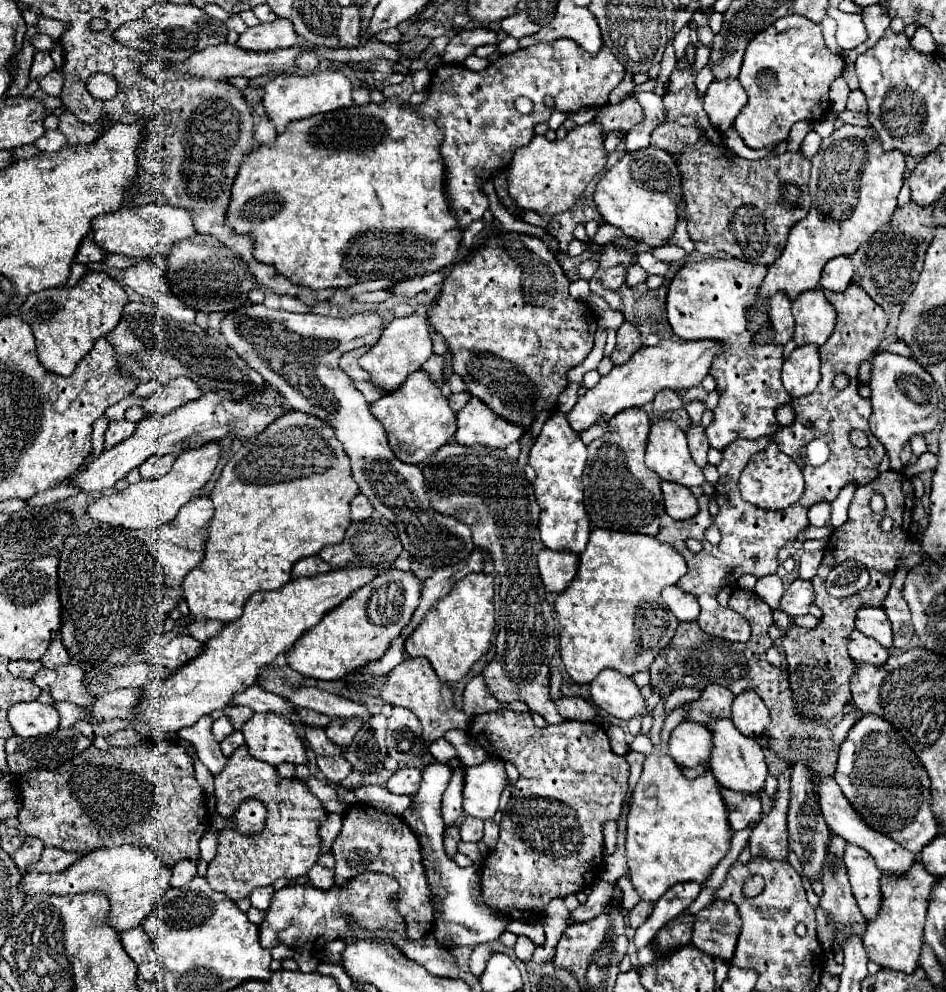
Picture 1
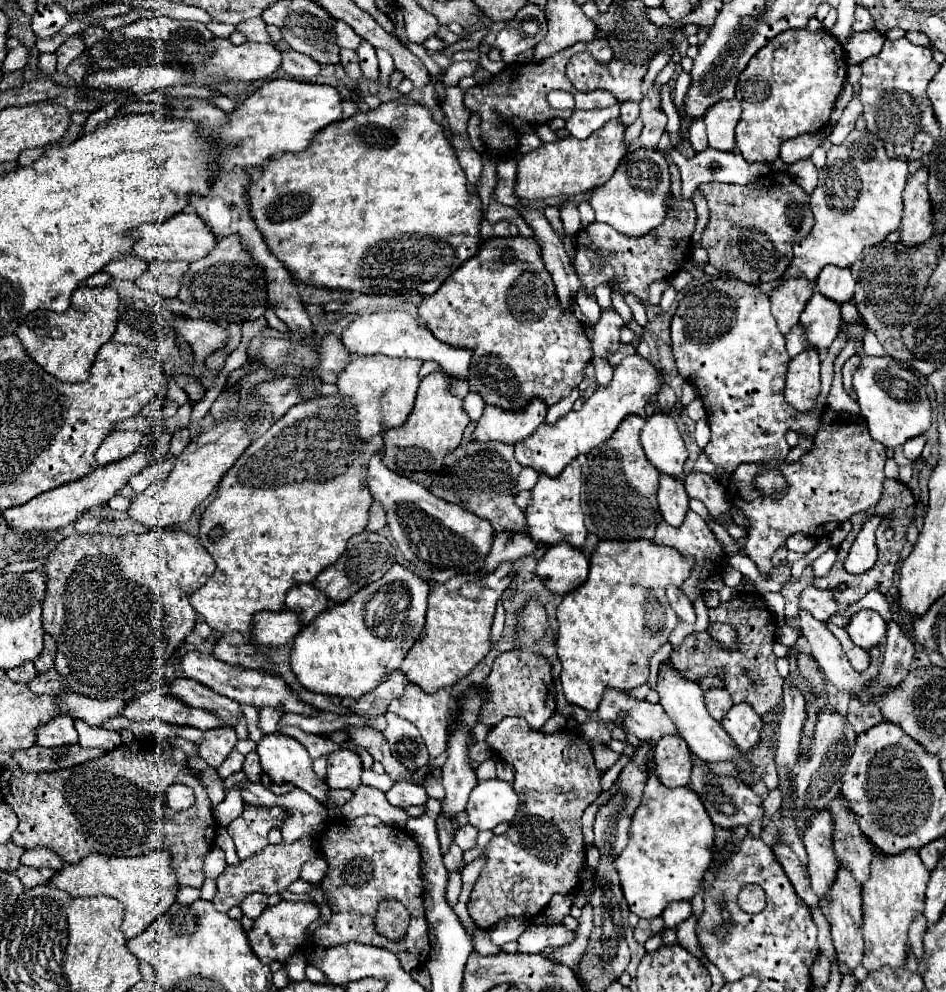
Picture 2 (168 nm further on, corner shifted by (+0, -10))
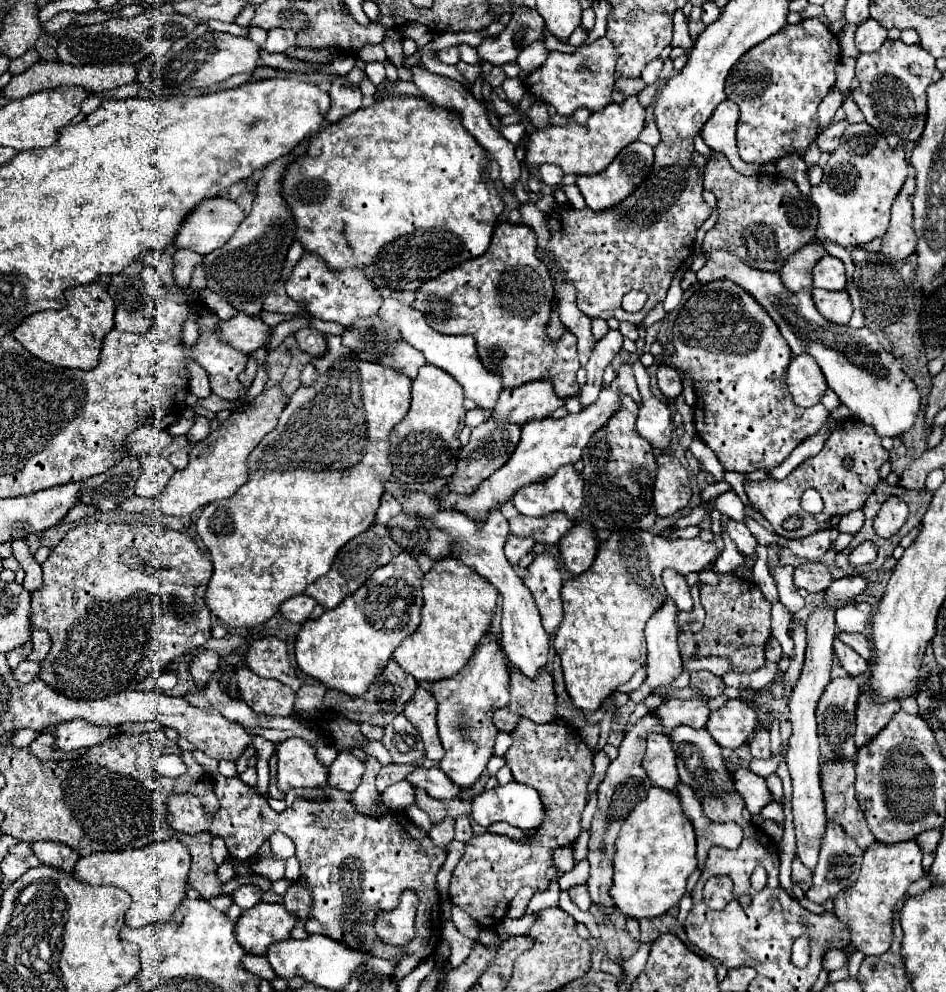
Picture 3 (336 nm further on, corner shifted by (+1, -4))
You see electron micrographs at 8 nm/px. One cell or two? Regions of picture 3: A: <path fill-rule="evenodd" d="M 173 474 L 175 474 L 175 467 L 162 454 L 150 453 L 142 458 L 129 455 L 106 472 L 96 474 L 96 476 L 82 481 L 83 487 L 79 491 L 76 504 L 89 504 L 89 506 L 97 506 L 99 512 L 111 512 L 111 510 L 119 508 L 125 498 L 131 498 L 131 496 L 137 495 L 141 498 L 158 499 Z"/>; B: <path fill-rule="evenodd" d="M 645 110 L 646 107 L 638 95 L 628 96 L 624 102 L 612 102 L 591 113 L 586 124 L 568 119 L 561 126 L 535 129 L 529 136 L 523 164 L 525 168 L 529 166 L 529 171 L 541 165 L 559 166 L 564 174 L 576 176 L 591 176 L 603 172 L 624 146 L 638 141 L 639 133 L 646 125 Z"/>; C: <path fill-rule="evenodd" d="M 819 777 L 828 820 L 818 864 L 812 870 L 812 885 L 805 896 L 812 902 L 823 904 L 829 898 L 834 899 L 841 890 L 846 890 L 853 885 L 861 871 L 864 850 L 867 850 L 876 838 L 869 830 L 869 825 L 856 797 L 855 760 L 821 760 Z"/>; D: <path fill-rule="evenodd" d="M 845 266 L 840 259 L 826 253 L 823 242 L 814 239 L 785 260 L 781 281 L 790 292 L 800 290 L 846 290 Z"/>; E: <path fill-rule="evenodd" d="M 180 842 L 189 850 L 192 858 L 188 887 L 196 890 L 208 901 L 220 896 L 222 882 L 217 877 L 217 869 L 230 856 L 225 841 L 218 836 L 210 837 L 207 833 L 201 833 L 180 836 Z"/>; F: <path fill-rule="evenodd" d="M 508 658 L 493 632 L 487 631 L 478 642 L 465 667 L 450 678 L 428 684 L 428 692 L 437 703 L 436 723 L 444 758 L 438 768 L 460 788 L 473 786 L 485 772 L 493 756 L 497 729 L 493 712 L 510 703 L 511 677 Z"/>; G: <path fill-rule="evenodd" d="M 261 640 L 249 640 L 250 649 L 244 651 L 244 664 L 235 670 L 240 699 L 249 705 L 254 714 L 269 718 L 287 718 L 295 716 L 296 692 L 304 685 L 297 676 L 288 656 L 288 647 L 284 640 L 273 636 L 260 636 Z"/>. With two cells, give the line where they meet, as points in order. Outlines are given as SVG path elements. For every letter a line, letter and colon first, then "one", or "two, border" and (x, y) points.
A: two, border (141, 458), (141, 471), (135, 482), (135, 494)
B: one
C: two, border (828, 820), (832, 819), (837, 822), (863, 850)
D: two, border (826, 255), (823, 255), (812, 267), (813, 288)
E: two, border (212, 837), (210, 840), (210, 857), (217, 866)
F: one
G: two, border (243, 665), (246, 665), (262, 677), (276, 679), (284, 683), (295, 693)

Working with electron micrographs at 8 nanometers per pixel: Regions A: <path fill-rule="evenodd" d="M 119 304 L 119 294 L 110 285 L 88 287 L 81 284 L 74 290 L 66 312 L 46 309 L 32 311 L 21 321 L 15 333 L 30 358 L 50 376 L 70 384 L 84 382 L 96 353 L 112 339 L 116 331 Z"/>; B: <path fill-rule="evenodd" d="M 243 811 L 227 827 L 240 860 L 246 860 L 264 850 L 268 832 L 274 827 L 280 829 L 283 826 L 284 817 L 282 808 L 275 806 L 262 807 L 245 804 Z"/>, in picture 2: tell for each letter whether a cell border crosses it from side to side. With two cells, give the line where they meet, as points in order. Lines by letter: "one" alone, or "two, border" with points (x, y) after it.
A: one
B: one

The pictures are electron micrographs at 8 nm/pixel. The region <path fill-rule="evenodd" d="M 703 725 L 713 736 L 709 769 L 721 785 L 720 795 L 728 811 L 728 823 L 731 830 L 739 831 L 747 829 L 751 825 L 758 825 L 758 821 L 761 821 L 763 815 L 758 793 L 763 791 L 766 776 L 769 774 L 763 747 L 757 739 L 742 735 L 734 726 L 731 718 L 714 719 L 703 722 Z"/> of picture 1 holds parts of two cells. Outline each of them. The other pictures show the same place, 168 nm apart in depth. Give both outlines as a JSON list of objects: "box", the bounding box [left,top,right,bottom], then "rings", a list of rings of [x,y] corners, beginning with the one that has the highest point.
[{"box":[703,718,769,795],"rings":[[[731,718],[714,719],[713,721],[703,722],[703,725],[713,736],[713,750],[709,769],[719,785],[744,794],[758,795],[759,792],[762,792],[769,770],[767,770],[763,747],[757,739],[742,735],[734,726]]]},{"box":[720,787,763,830],"rings":[[[720,787],[720,795],[728,811],[731,830],[747,829],[751,825],[758,825],[758,821],[761,821],[763,810],[758,795],[738,793],[723,787]]]}]

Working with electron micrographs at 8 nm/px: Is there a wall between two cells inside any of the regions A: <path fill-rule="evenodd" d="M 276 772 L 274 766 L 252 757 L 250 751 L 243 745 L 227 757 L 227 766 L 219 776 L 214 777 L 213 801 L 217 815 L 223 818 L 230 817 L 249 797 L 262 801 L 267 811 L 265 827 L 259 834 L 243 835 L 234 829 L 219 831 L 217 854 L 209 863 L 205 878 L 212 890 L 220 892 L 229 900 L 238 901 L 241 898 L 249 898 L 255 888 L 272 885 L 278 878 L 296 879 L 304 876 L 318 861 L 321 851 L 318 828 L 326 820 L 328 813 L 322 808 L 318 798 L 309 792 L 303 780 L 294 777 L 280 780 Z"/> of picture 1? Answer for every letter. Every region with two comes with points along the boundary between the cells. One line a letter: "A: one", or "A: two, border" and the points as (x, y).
A: one

